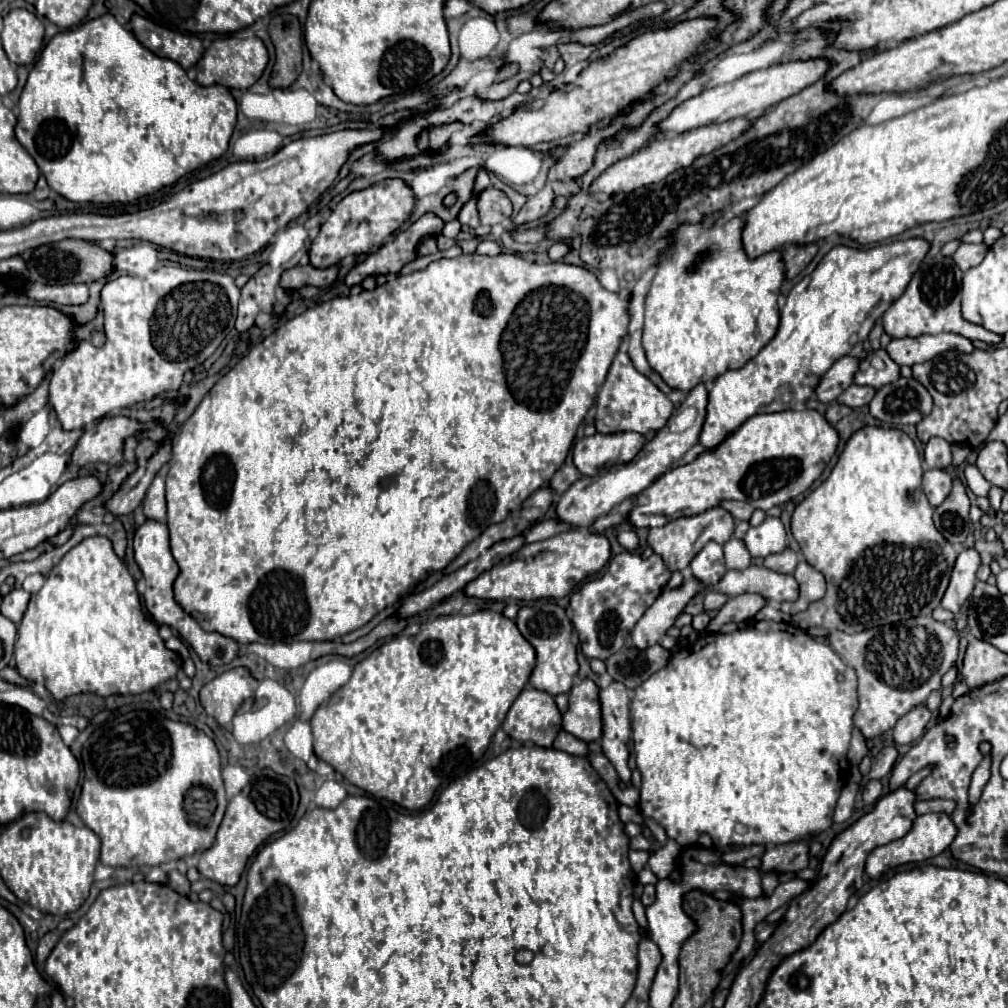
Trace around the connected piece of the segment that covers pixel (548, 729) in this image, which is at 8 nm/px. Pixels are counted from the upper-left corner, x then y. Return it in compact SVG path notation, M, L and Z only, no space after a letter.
M526 687L512 703L502 729L520 743L538 743L540 747L552 747L556 733L560 731L562 715L554 703L554 697L546 691Z

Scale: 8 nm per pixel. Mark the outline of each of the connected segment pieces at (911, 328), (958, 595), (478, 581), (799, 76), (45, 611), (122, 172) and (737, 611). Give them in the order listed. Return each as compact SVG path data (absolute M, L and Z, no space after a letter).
M932 257L924 259L920 269L910 279L906 291L896 299L882 315L884 331L890 337L918 337L924 333L958 333L966 339L980 339L986 343L1002 341L1000 335L986 331L984 327L968 323L960 313L960 293L962 293L962 271L952 257Z
M962 549L962 553L956 559L950 585L942 597L942 607L958 613L962 603L972 595L972 589L976 585L976 571L980 567L980 555L976 549Z
M586 527L570 529L558 533L550 539L538 543L526 543L518 553L506 557L502 563L484 571L480 577L470 581L464 587L464 593L478 599L492 599L492 601L534 601L542 597L566 597L572 589L590 573L600 571L606 561L610 559L610 543L604 535L592 533Z
M812 59L812 61L792 61L792 63L782 63L774 65L768 69L758 69L748 75L742 75L730 83L712 87L702 91L696 97L686 99L684 103L676 105L672 113L658 123L658 133L684 133L696 127L704 127L710 123L724 123L736 117L748 117L762 115L766 109L770 109L774 103L786 99L786 95L794 95L802 91L802 87L808 87L810 83L818 81L822 77L822 71L826 71L830 63L824 59Z
M90 537L90 539L84 539L82 543L78 543L76 547L72 547L62 559L60 563L50 571L50 575L46 577L46 583L42 585L42 589L32 595L30 603L28 603L28 609L24 613L24 619L18 627L18 639L16 639L16 669L22 677L26 679L36 679L42 671L44 675L44 685L46 689L56 697L56 699L64 699L64 697L70 697L70 695L76 695L76 693L98 693L102 697L108 697L108 695L116 695L116 693L144 693L144 691L150 691L154 687L158 687L160 683L166 683L168 679L172 679L172 675L176 677L178 673L178 655L174 651L170 651L164 641L160 639L158 635L158 625L152 623L150 619L146 619L144 611L142 611L142 603L140 603L140 595L136 591L136 581L132 579L132 575L128 573L128 567L124 565L124 561L120 557L116 557L114 549L112 549L112 541L108 537Z
M102 15L72 31L54 35L48 41L48 45L42 49L40 59L36 61L34 69L28 75L28 81L26 81L20 101L18 101L18 109L20 109L18 123L16 123L18 141L32 155L32 159L40 167L42 175L46 177L48 185L58 195L62 195L70 201L76 201L76 203L128 203L138 197L150 195L166 185L172 185L182 175L198 169L200 165L206 165L206 163L218 159L228 149L228 141L230 141L230 135L236 125L236 101L234 101L232 93L228 91L228 87L222 87L222 85L202 87L196 81L190 81L186 71L178 63L174 63L172 59L156 57L152 51L142 47L142 43L130 31L126 31L112 15Z
M744 593L738 597L732 597L724 603L724 607L718 611L718 615L710 621L708 631L716 633L724 623L742 623L752 619L762 607L766 605L766 599L756 593Z

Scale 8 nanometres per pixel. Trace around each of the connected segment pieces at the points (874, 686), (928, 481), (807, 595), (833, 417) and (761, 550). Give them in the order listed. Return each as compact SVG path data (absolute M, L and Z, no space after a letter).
M932 617L908 619L904 629L884 625L854 635L844 631L830 633L828 643L858 675L860 707L854 713L854 725L866 739L892 729L894 723L912 707L922 705L930 691L940 689L942 675L958 659L958 641L958 631L948 623L934 621Z
M930 469L922 477L922 487L930 505L938 507L952 489L952 477L942 469Z
M800 561L796 571L794 571L794 577L796 577L796 581L800 585L800 597L794 603L782 603L782 607L780 607L788 615L804 611L810 603L822 599L824 593L826 593L824 575L818 569L810 567L810 563Z
M832 403L828 409L826 409L826 413L824 413L824 417L826 417L826 421L828 423L836 423L836 421L840 421L842 417L846 417L848 413L850 413L852 409L848 409L848 407L842 407L842 405L838 405L838 403Z
M766 517L762 525L748 529L748 533L744 535L744 543L752 557L766 557L768 553L778 553L786 549L786 529L778 517Z

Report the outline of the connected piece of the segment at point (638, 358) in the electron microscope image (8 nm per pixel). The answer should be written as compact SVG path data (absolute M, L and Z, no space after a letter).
M636 331L636 333L632 333L630 335L630 343L628 343L628 355L630 355L630 359L632 359L632 363L634 363L634 367L642 373L642 375L646 375L648 379L652 379L658 387L662 387L664 389L664 381L660 379L660 375L648 365L648 361L646 361L646 355L644 355L644 349L642 349L642 343L640 343L640 337L642 337L642 333L640 331Z

